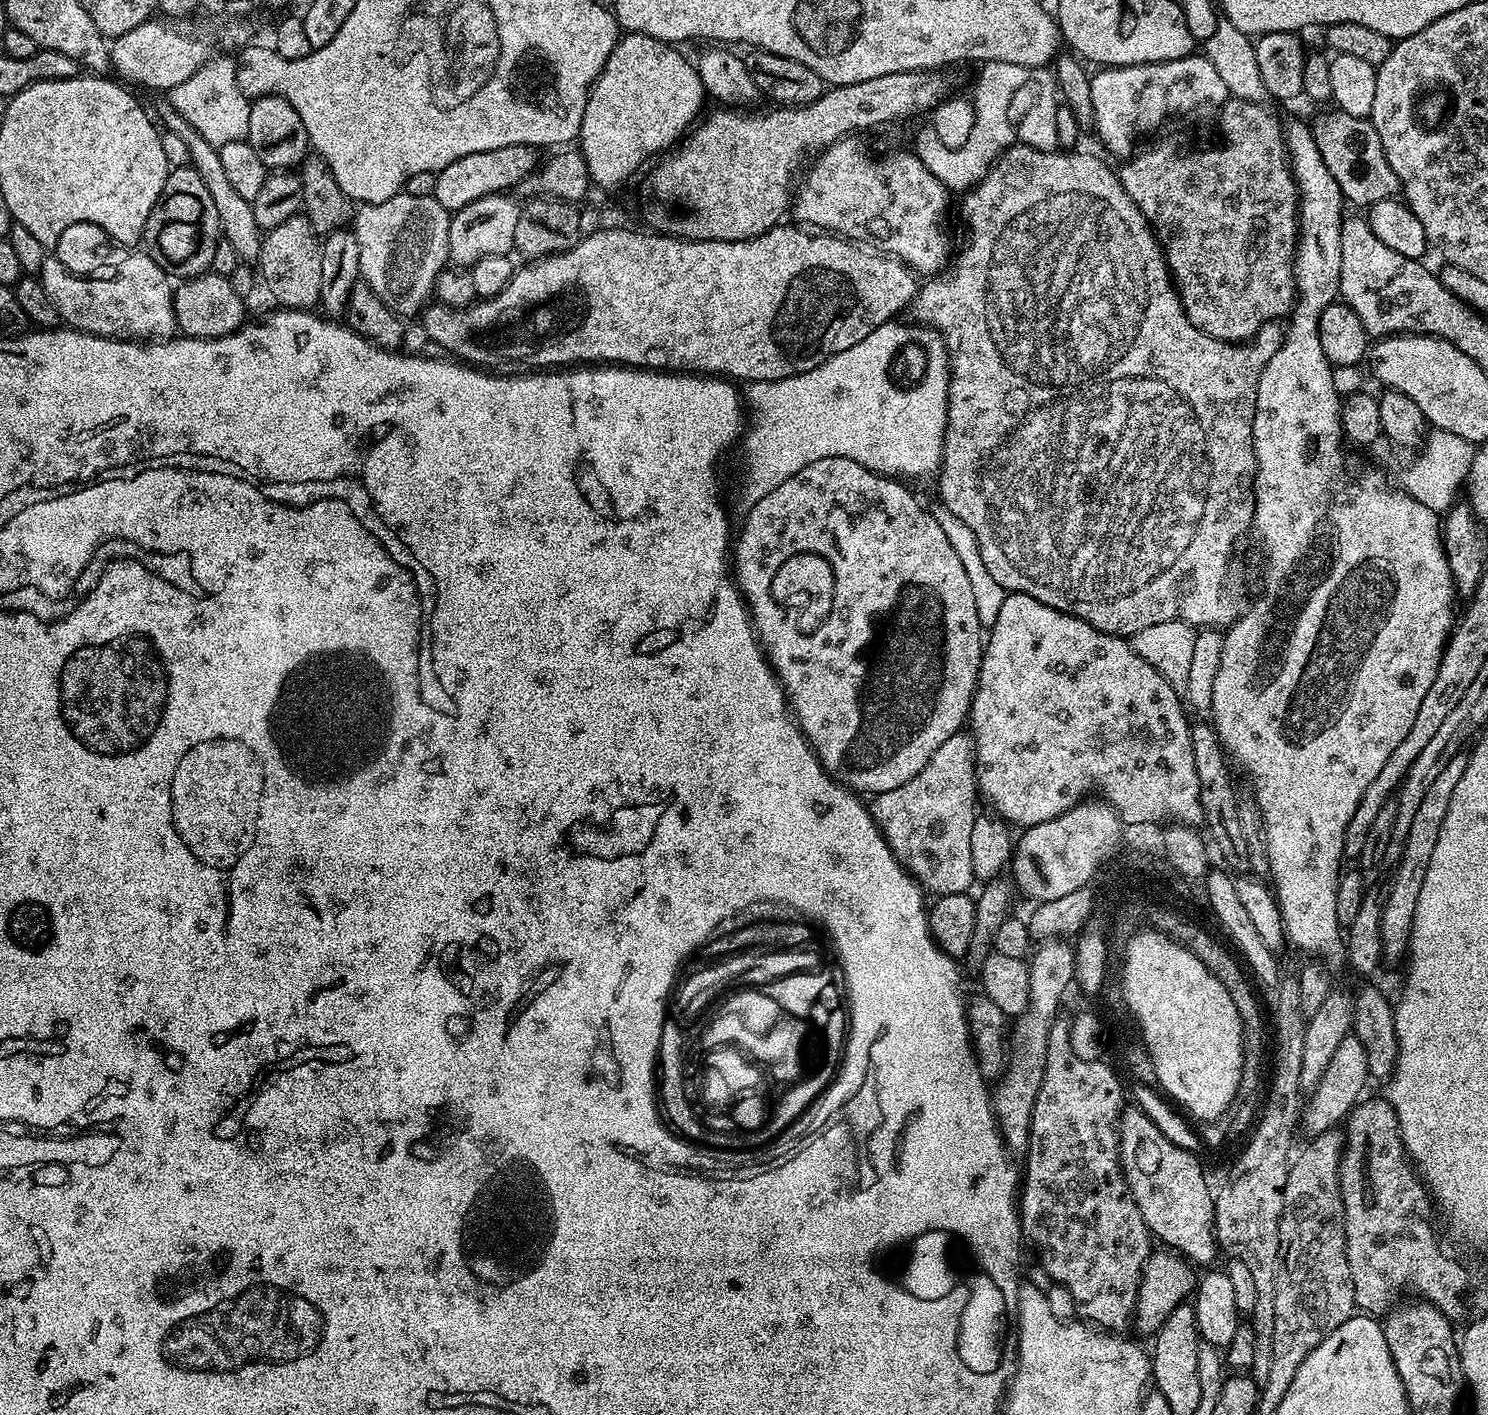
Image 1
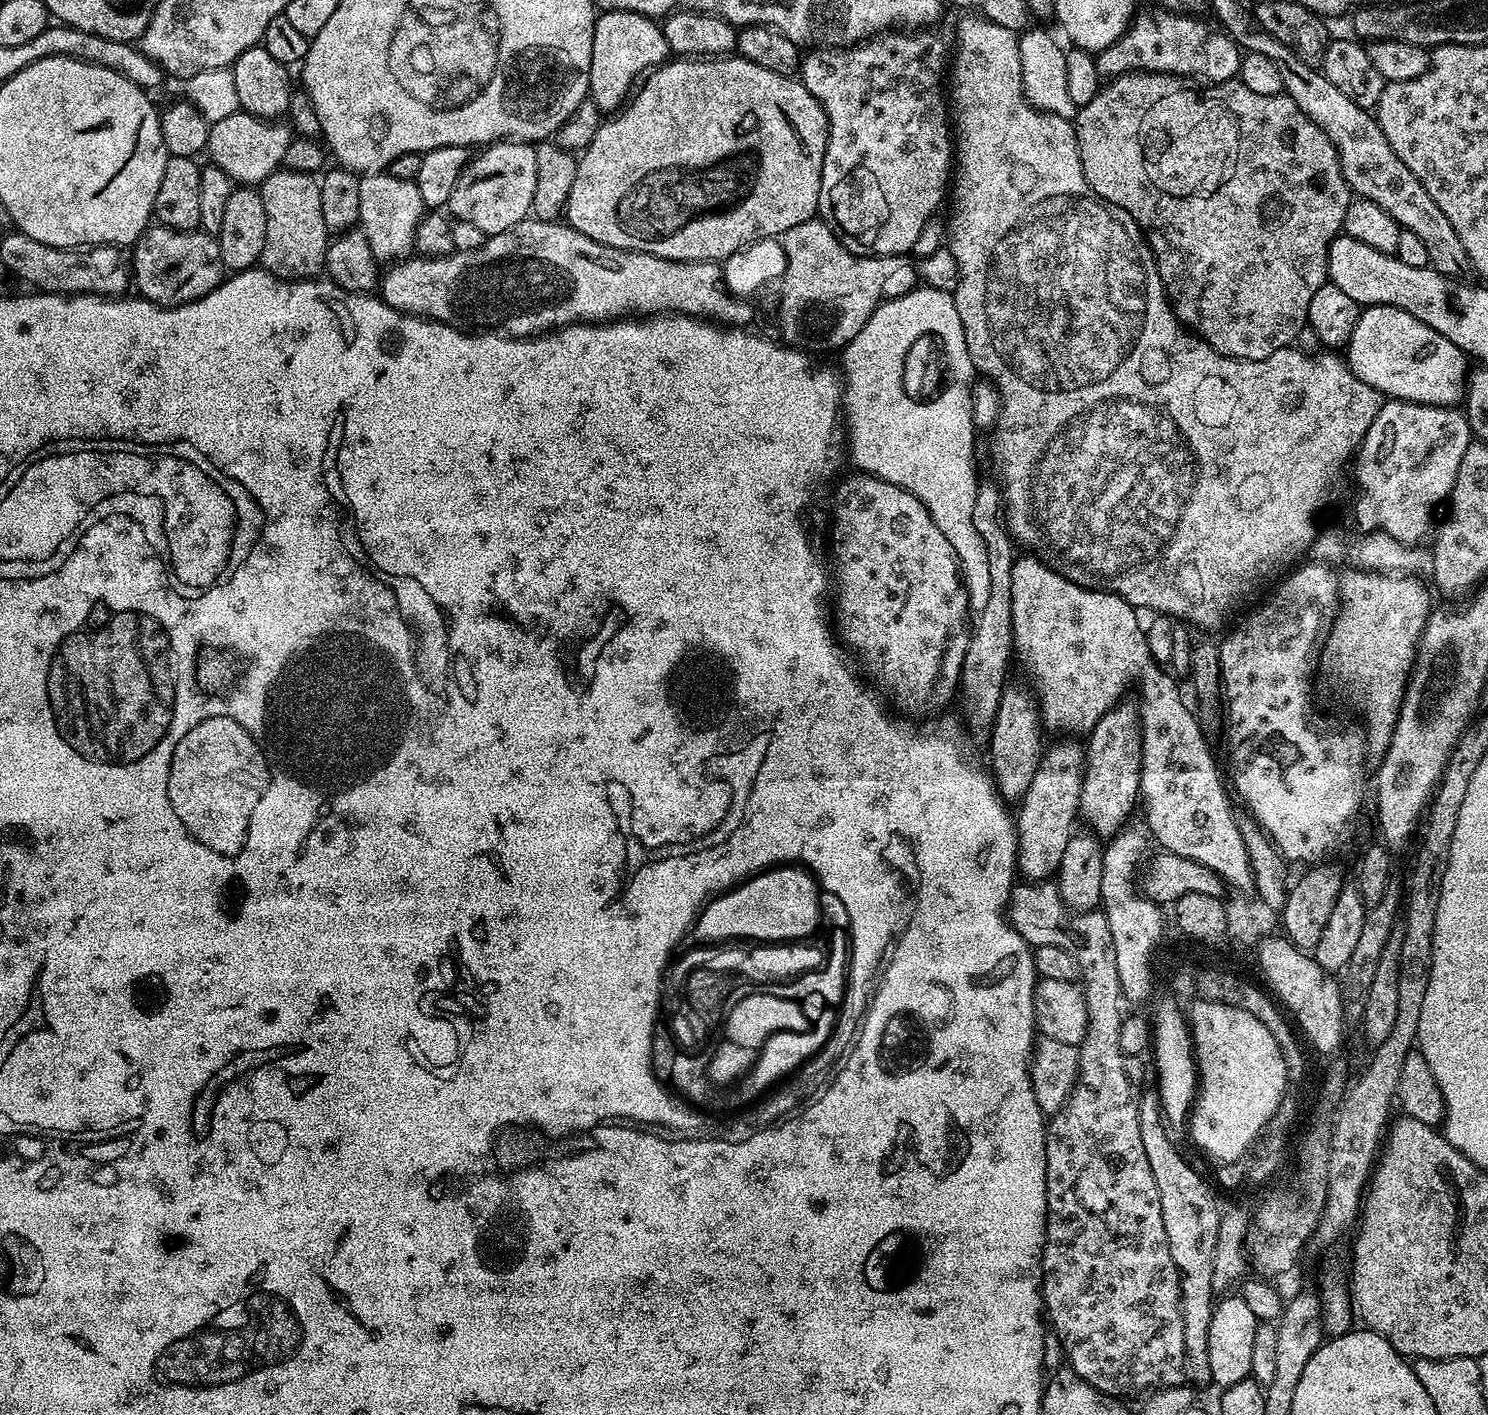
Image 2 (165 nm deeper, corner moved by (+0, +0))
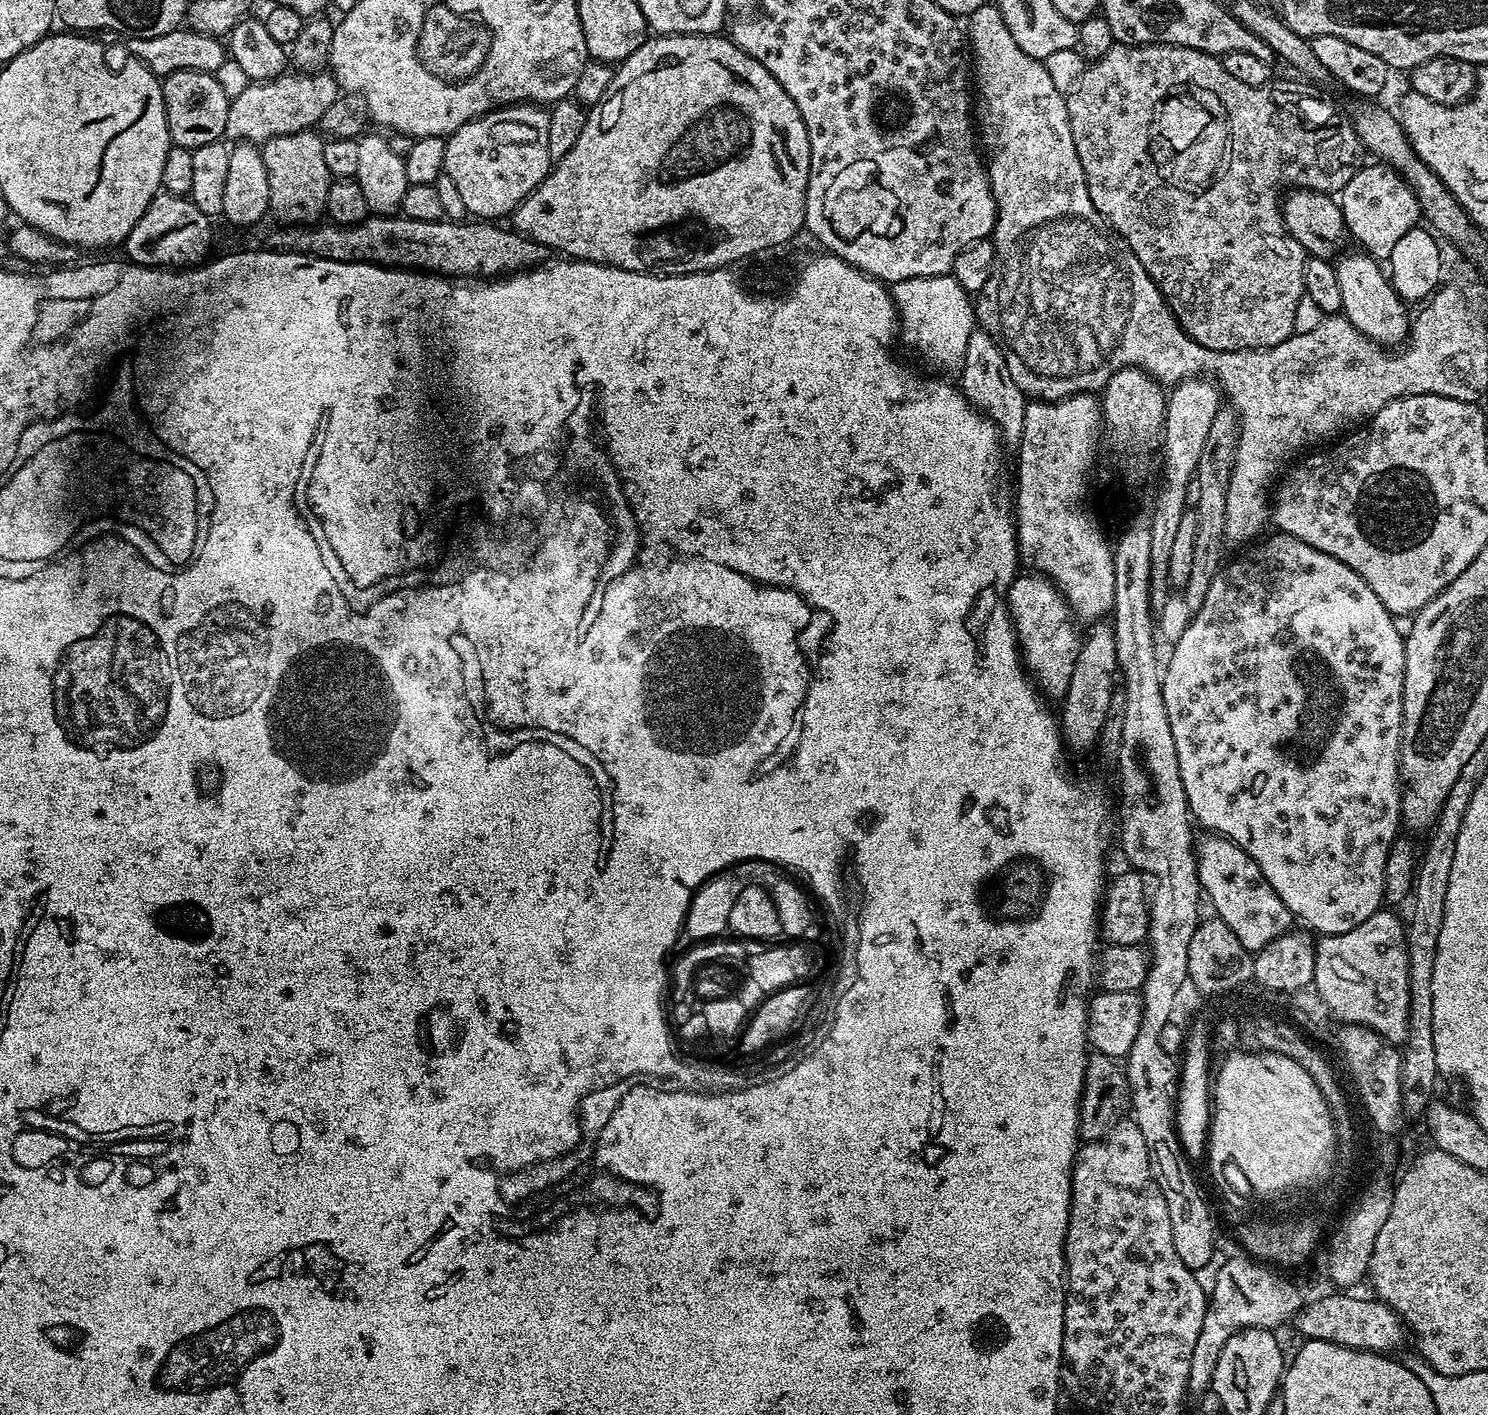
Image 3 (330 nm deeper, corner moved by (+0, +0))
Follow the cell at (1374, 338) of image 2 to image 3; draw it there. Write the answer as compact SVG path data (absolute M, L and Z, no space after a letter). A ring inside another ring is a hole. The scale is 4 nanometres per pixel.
M1355 251L1349 256L1341 255L1335 261L1338 286L1342 289L1342 315L1376 344L1403 345L1410 331L1410 312L1408 316L1405 301L1392 289L1392 281L1385 269L1373 257Z

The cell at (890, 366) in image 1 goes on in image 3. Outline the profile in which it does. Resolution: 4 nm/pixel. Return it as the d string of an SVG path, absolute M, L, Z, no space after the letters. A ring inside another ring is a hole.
M927 276L926 278L906 278L902 282L891 285L892 300L896 303L898 317L898 332L910 347L916 348L916 352L924 360L929 360L936 368L959 369L964 362L966 354L966 342L970 334L977 327L974 311L973 297L962 286L958 286L956 277Z

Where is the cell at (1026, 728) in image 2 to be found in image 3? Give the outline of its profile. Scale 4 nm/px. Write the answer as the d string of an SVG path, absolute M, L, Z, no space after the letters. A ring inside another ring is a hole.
M1039 574L1017 575L1008 588L1007 602L1016 631L1016 643L1020 646L1020 659L1029 677L1049 701L1062 701L1073 677L1074 662L1078 662L1082 639L1071 606L1055 584Z

